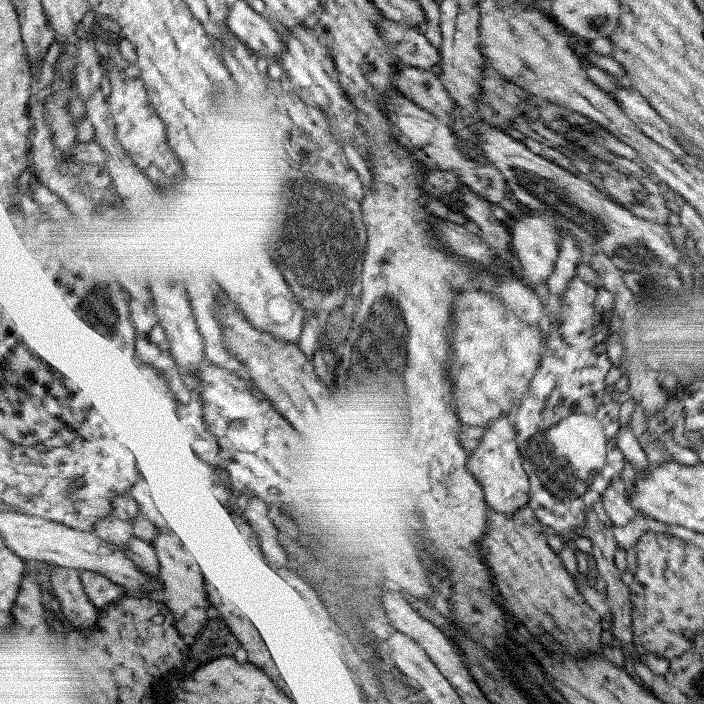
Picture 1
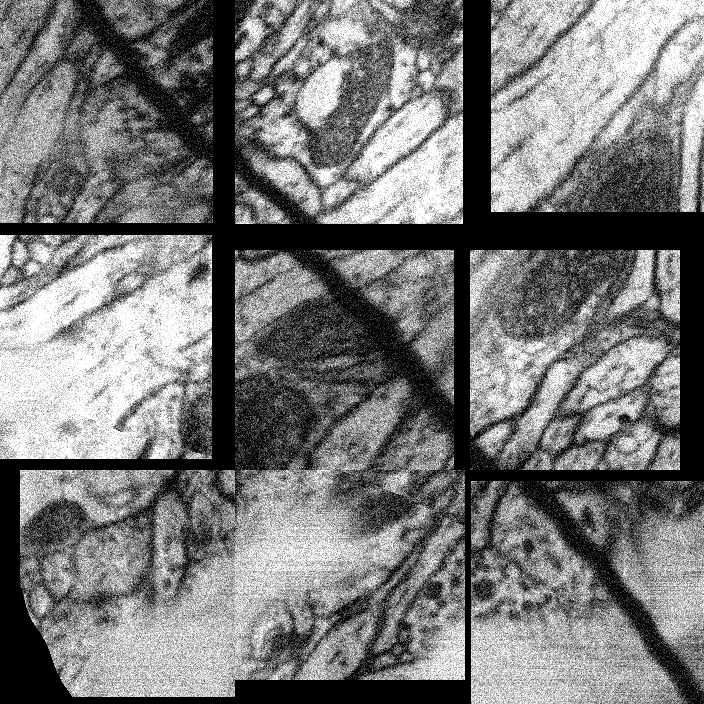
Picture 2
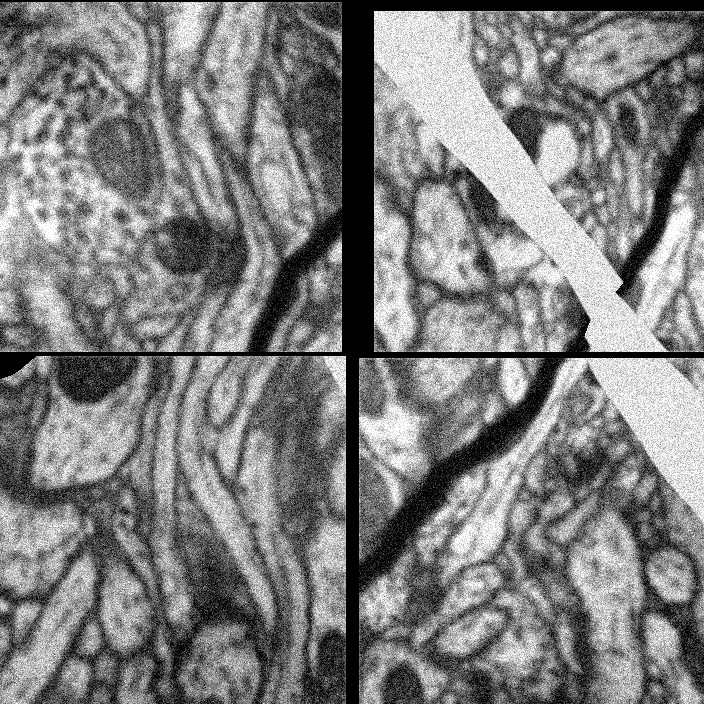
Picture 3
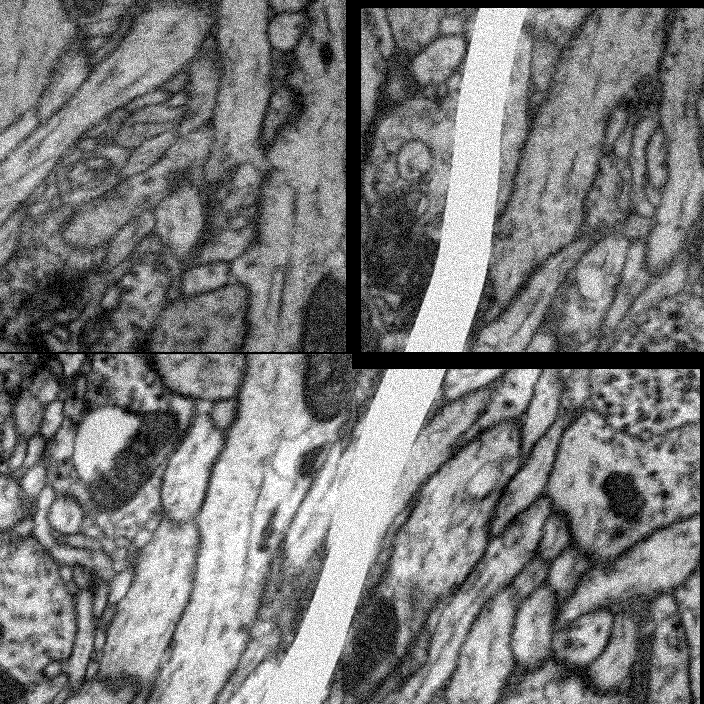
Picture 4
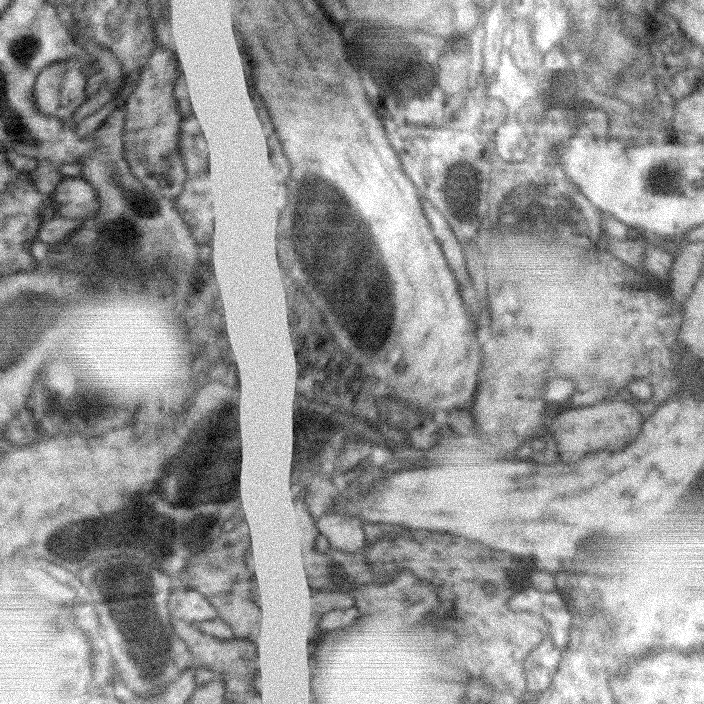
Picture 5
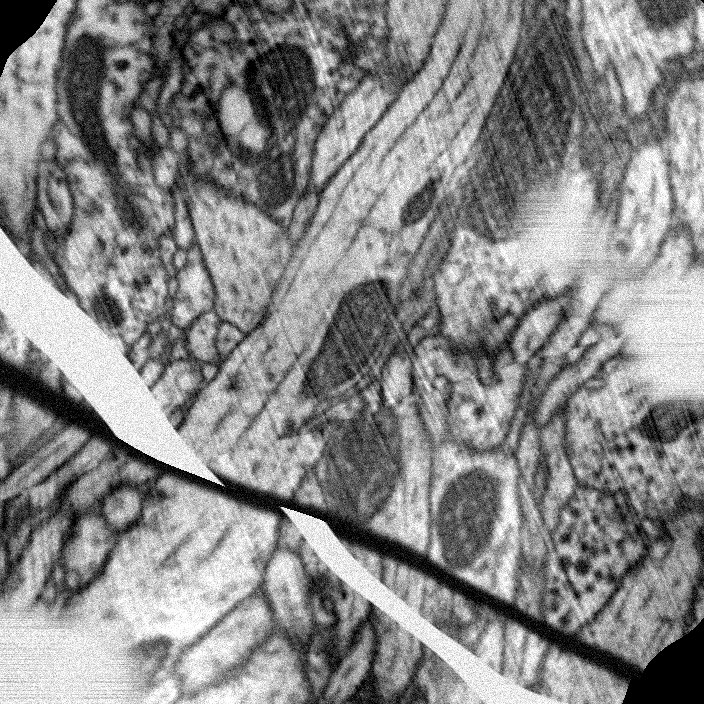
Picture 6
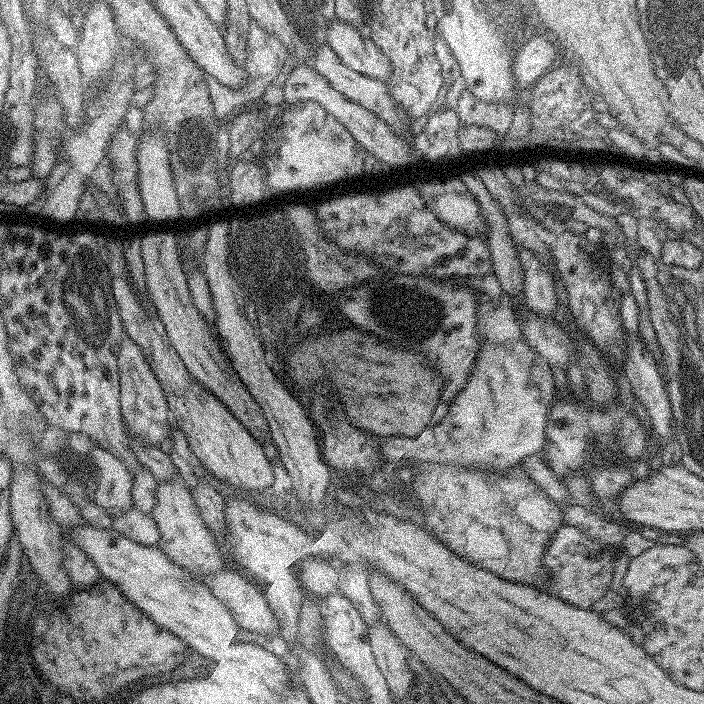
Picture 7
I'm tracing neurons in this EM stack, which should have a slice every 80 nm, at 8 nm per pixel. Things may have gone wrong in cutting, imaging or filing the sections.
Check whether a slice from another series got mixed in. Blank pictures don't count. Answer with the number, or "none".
5

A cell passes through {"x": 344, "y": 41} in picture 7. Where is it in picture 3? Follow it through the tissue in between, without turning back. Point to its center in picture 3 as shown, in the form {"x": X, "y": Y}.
{"x": 460, "y": 638}

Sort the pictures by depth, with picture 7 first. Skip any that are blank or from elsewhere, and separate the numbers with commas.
7, 3, 1, 4, 2, 6

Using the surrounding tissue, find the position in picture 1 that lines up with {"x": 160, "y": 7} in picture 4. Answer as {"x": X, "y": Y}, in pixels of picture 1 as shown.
{"x": 534, "y": 30}

